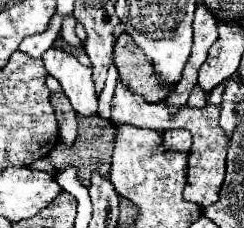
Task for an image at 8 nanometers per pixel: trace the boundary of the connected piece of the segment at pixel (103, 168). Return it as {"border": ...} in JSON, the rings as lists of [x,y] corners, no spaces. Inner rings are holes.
{"border":[[[77,115],[77,121],[79,121],[79,137],[77,137],[77,143],[73,143],[71,147],[63,147],[63,145],[57,145],[51,153],[49,153],[49,159],[51,163],[55,165],[55,169],[61,173],[65,171],[67,167],[75,167],[77,169],[77,177],[79,181],[89,187],[91,185],[91,175],[93,171],[99,171],[101,177],[109,177],[109,171],[111,171],[111,153],[113,153],[113,143],[115,143],[115,133],[117,133],[117,127],[99,117],[99,115],[93,115],[93,117],[81,117]]]}

